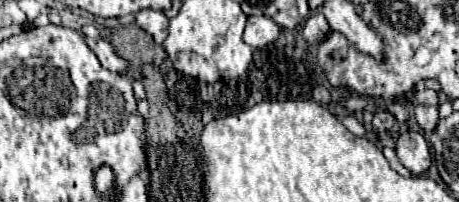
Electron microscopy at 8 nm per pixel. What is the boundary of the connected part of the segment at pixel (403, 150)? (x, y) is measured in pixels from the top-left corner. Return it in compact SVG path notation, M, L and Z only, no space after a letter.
M408 130L408 132L400 134L400 138L396 140L396 154L398 154L398 160L402 162L402 166L406 170L410 170L414 176L426 174L426 170L432 164L428 142L416 130Z

